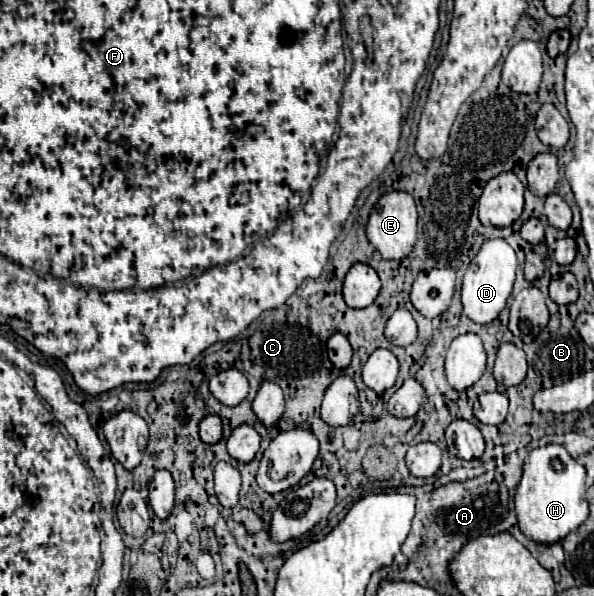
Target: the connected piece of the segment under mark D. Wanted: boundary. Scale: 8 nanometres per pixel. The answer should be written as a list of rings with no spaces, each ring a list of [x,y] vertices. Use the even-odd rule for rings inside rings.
[[[489,239],[481,245],[479,253],[471,259],[461,285],[461,301],[463,313],[475,323],[491,323],[507,305],[515,283],[515,269],[517,269],[517,255],[503,239]]]

